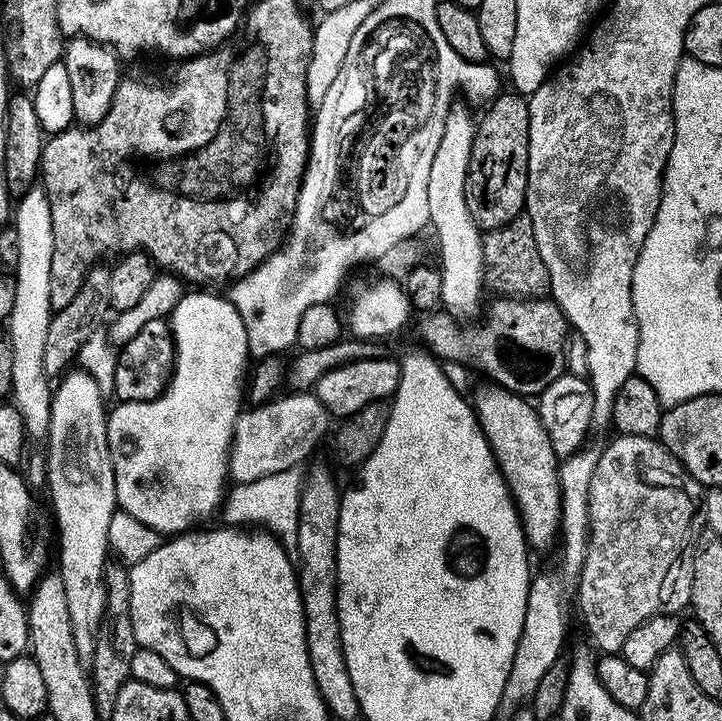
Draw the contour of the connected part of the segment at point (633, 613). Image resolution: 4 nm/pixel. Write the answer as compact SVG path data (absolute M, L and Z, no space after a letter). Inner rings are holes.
M617 435L616 440L609 442L602 448L598 458L598 466L594 470L594 478L590 478L590 498L588 499L588 509L590 510L590 526L588 527L588 549L584 565L580 571L580 578L574 593L575 603L580 603L580 616L584 619L584 628L588 631L588 636L601 649L604 654L616 654L621 651L626 642L626 637L633 632L637 626L642 626L655 616L671 616L680 614L689 607L692 598L692 549L694 547L694 535L692 536L692 523L698 520L698 500L692 497L694 481L691 476L685 474L684 468L670 454L670 450L660 443L659 439L651 436L622 436Z

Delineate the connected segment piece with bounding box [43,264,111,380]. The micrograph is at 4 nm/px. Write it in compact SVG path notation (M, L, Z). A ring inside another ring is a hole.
M93 265L74 294L74 300L68 306L61 308L53 315L51 324L47 330L46 349L43 354L43 370L50 380L61 377L72 363L79 357L81 346L92 334L101 331L107 314L110 314L110 271L105 265Z

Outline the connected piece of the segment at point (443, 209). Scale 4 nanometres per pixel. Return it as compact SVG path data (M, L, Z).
M453 107L446 118L442 142L438 142L438 154L430 162L431 227L436 227L436 240L440 243L438 267L442 278L440 304L449 316L472 318L481 311L480 295L486 292L484 282L484 259L482 258L482 229L476 225L466 206L466 178L470 166L470 154L476 137L477 121L464 108Z

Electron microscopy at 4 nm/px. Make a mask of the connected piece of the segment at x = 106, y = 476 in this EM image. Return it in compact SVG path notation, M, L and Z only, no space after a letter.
M69 371L55 385L46 437L46 488L52 491L52 512L56 515L56 528L60 531L58 574L66 590L66 606L70 606L74 646L78 646L78 654L85 662L91 661L94 654L96 637L100 634L106 610L104 555L107 557L110 552L110 518L118 511L104 400L105 393L88 372Z

